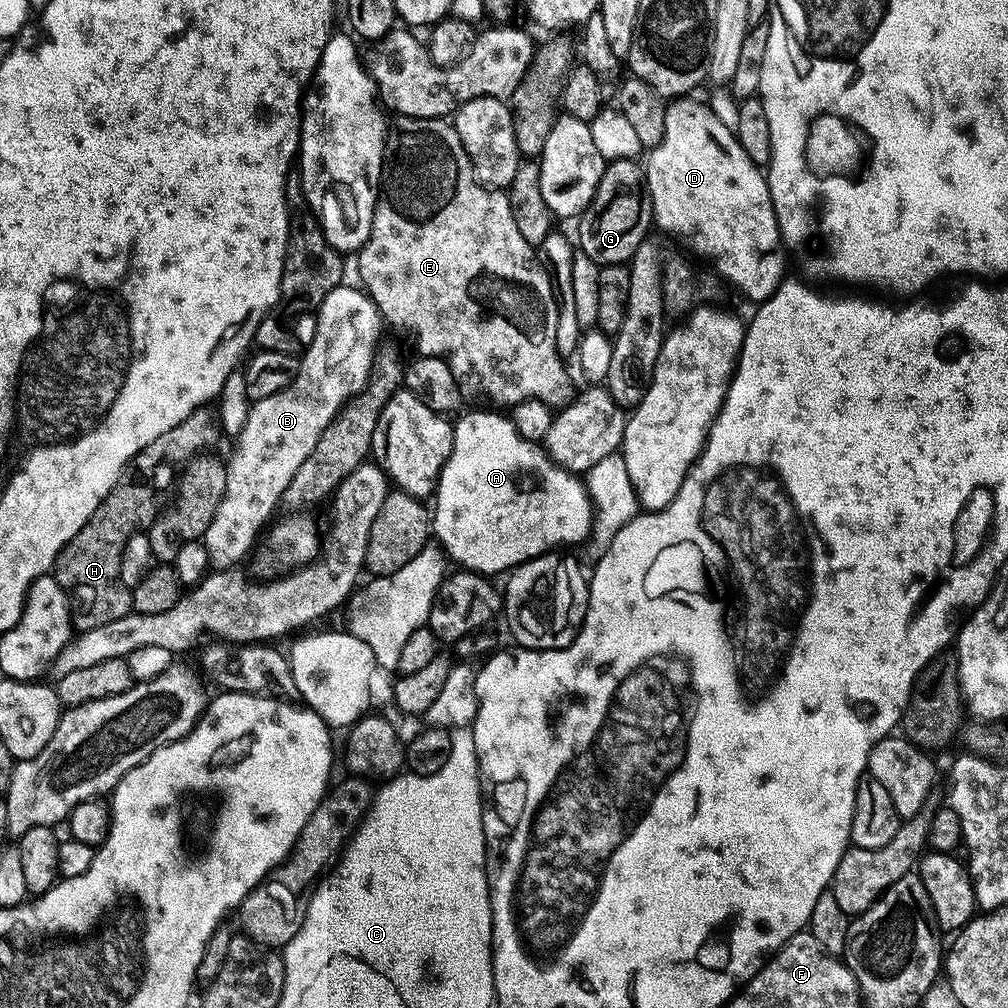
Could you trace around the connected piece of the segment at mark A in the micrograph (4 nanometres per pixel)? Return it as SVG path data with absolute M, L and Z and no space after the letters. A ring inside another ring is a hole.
M466 412L452 429L452 453L440 471L434 493L436 512L434 508L430 520L431 531L447 552L448 560L457 560L457 565L469 572L507 573L517 564L559 549L559 544L585 541L592 531L594 515L585 481L559 468L537 441L522 438L507 415Z

